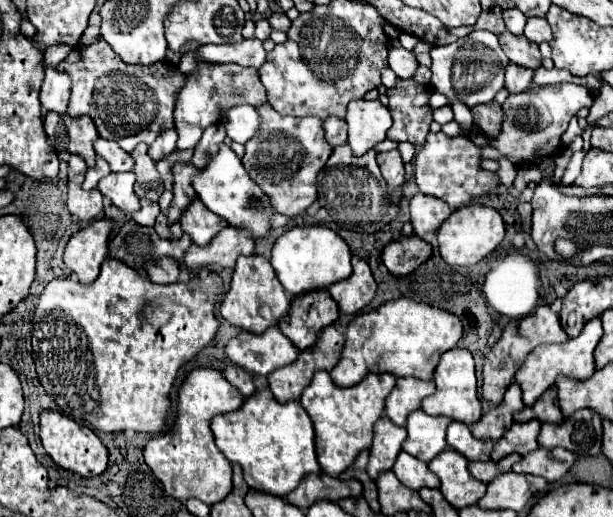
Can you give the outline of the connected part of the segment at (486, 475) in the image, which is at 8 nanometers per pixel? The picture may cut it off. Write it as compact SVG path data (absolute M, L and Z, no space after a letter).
M510 453L508 457L504 457L504 459L500 459L500 461L470 461L468 469L470 469L470 473L472 473L476 479L488 483L488 481L492 481L496 475L510 471L516 461L520 461L520 455L518 455L518 453Z

